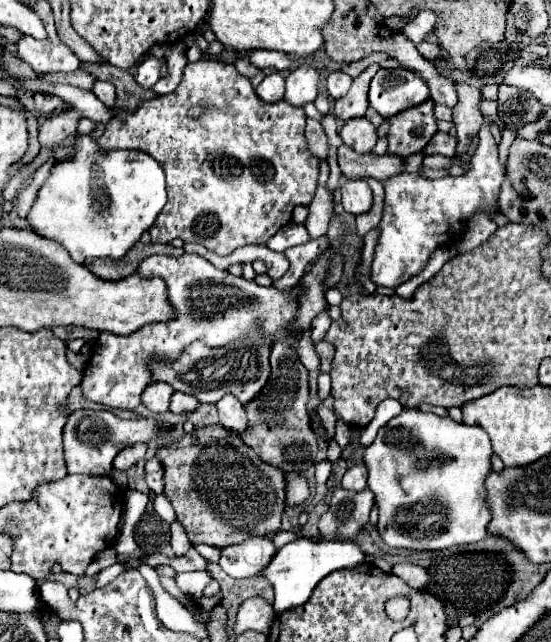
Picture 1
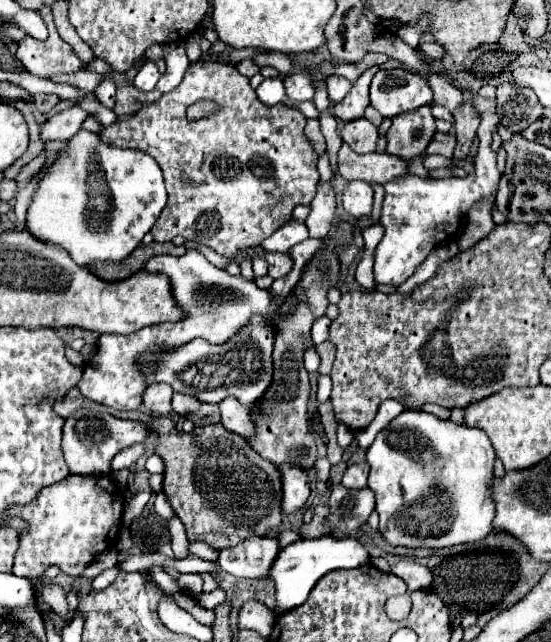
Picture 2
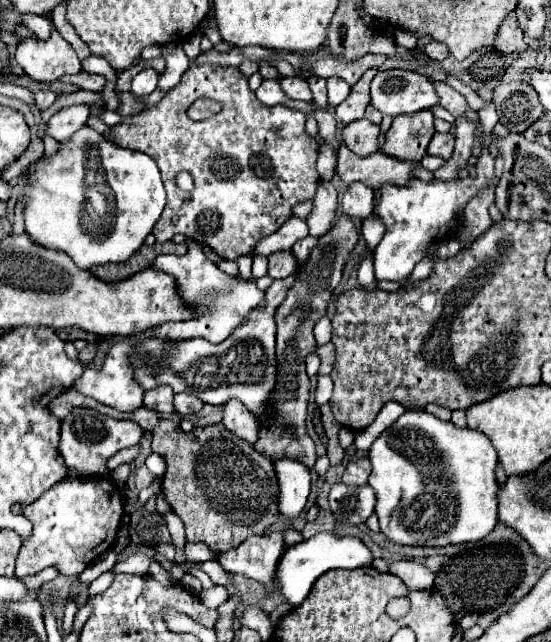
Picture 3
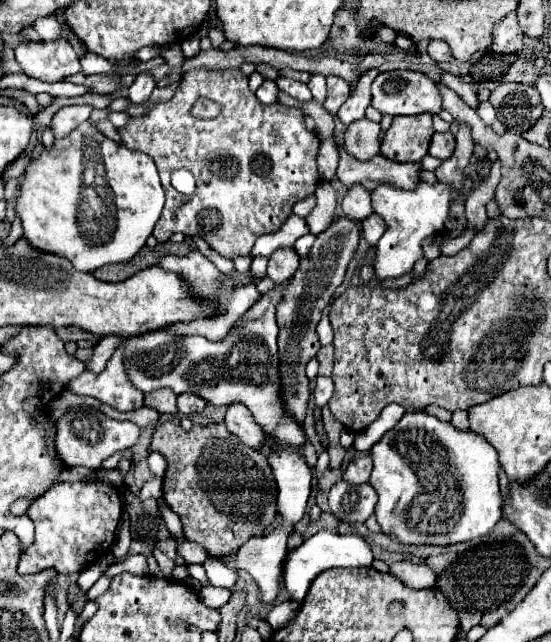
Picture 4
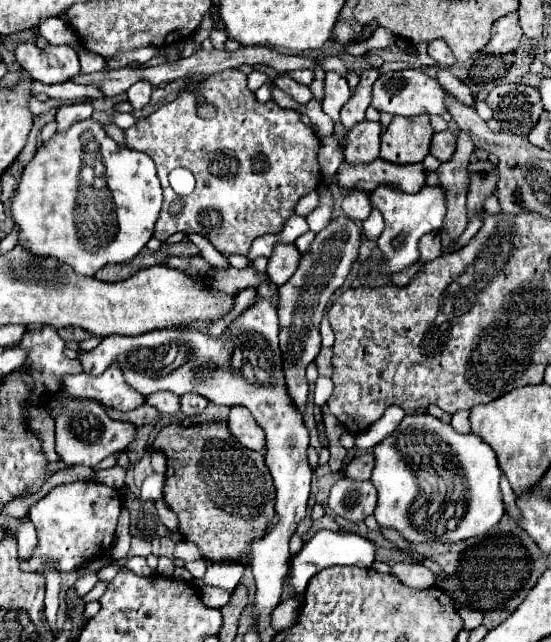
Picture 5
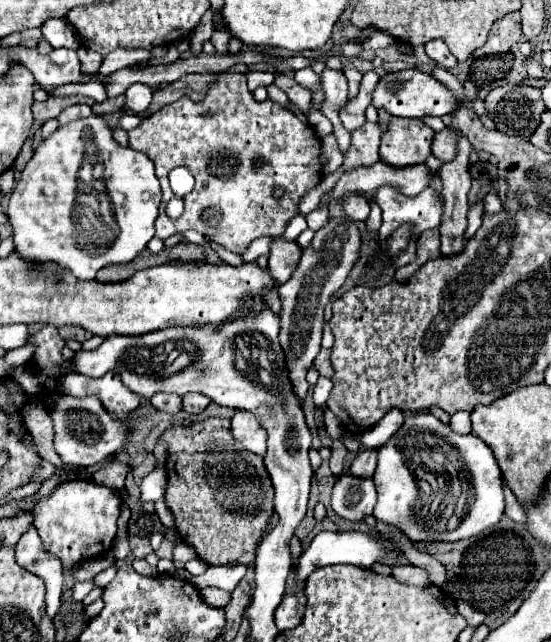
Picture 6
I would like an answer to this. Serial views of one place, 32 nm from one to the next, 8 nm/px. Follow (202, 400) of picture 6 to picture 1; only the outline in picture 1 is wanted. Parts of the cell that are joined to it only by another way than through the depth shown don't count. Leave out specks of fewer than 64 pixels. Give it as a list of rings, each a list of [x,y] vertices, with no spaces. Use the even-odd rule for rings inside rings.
[[[174,392],[172,396],[172,404],[170,404],[170,412],[194,412],[200,406],[200,402],[194,396],[182,394],[182,392]]]

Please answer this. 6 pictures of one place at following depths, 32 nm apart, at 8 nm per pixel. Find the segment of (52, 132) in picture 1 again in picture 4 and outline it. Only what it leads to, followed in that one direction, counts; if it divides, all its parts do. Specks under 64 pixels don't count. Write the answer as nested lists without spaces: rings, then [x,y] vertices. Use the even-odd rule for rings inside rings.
[[[84,104],[60,108],[52,118],[54,136],[66,136],[72,128],[76,128],[76,124],[82,124],[84,120],[88,120],[90,112],[92,112],[92,106],[84,106]]]

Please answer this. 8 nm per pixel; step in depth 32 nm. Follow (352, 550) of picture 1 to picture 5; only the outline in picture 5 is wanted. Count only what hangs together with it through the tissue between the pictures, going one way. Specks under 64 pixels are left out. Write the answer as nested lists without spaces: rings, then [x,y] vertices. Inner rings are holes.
[[[320,530],[314,534],[314,538],[310,542],[304,544],[304,548],[300,550],[300,554],[292,556],[290,562],[290,584],[294,588],[294,594],[300,596],[304,594],[308,580],[328,568],[328,566],[360,566],[360,568],[370,568],[372,562],[376,560],[376,544],[372,540],[368,540],[362,534],[354,534],[354,532],[330,532],[330,530]]]

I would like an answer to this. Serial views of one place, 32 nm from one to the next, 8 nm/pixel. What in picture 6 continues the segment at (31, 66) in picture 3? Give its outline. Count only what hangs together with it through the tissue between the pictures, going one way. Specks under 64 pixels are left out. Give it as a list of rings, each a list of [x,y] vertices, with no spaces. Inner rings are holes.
[[[20,46],[18,60],[34,74],[36,84],[40,84],[46,92],[64,84],[78,84],[82,80],[78,56],[68,48],[56,48],[48,56],[42,56],[32,48]]]

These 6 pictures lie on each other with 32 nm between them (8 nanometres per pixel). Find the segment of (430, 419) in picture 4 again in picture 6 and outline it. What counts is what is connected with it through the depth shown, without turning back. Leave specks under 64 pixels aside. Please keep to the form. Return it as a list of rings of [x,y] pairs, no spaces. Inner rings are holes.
[[[430,412],[414,414],[404,420],[404,426],[384,448],[378,448],[378,468],[374,472],[378,490],[378,502],[374,518],[392,526],[400,526],[410,540],[428,542],[454,542],[476,532],[492,528],[504,514],[504,490],[502,476],[488,444],[474,434],[456,434],[448,424],[440,422]]]

